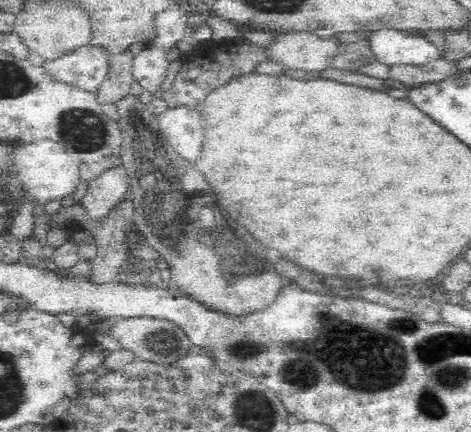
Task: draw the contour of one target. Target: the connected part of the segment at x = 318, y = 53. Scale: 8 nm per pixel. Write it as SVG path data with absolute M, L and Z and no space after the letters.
M290 32L274 34L273 41L266 47L267 55L273 61L278 61L284 69L303 70L316 73L332 67L338 51L338 44L332 37L321 38L310 32Z

